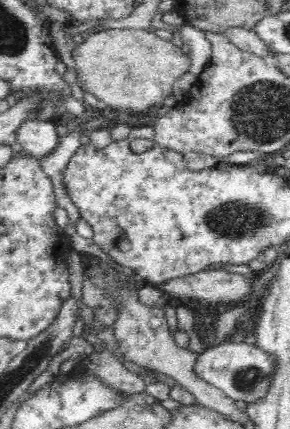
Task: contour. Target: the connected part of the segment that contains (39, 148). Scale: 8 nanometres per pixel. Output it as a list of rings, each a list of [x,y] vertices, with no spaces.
[[[27,120],[17,134],[16,143],[29,157],[43,160],[45,156],[53,154],[59,146],[60,136],[57,134],[56,121],[45,120],[35,122]]]

